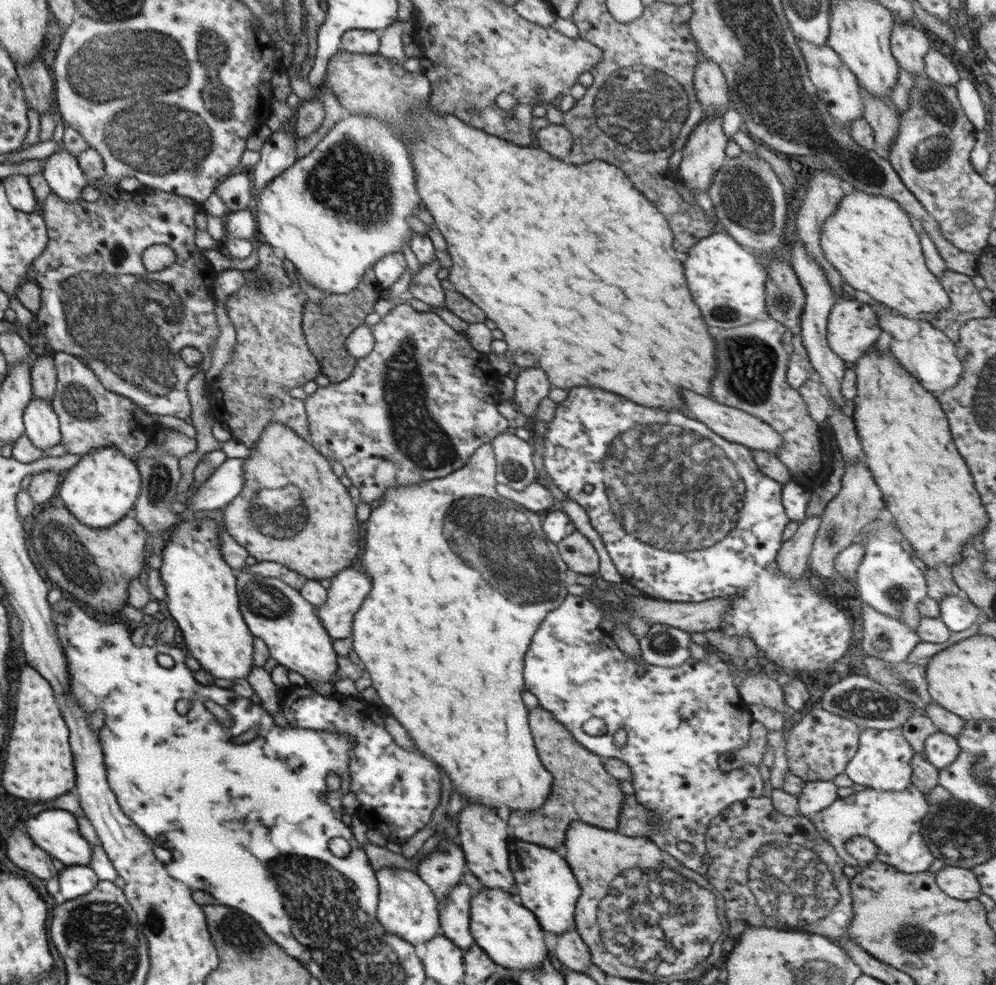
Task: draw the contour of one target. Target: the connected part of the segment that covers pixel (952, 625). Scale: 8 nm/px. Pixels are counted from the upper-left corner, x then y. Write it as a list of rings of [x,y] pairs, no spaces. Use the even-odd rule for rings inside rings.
[[[944,596],[940,602],[940,620],[954,633],[970,628],[978,622],[979,607],[965,598]]]

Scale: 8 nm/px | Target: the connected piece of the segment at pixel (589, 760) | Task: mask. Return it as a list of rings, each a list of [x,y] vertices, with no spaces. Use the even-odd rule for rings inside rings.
[[[540,706],[529,712],[529,718],[538,756],[542,764],[554,774],[554,786],[548,802],[540,810],[511,811],[507,824],[512,827],[514,838],[556,849],[563,844],[564,832],[574,820],[590,822],[592,826],[602,826],[606,830],[616,830],[626,794],[620,787],[620,780],[606,771],[603,758],[584,748],[566,726]]]

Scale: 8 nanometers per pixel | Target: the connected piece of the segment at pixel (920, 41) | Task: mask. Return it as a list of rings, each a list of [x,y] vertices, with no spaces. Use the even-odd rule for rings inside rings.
[[[917,23],[895,24],[891,34],[891,50],[900,67],[911,75],[925,72],[924,56],[932,47],[931,40]]]

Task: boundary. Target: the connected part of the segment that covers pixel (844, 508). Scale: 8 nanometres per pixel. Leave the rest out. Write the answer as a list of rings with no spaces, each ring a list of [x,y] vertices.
[[[860,462],[846,467],[846,473],[841,482],[842,490],[823,510],[820,518],[822,524],[814,538],[814,546],[809,559],[811,569],[814,569],[820,577],[830,578],[832,581],[843,580],[842,576],[838,576],[839,573],[835,568],[835,561],[838,560],[840,552],[852,545],[854,538],[862,532],[866,524],[879,518],[885,511],[882,492],[866,464]]]

